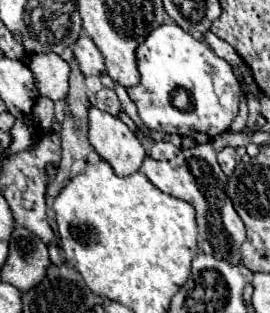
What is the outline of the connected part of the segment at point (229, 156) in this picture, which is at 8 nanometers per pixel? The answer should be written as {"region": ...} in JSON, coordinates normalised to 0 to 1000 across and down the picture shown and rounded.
{"region":[[[830,470],[822,482],[807,482],[807,521],[837,559],[859,559],[874,534],[874,470]]]}

